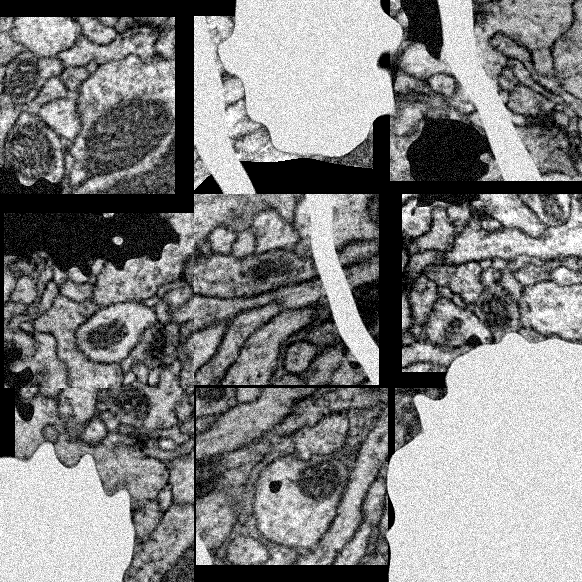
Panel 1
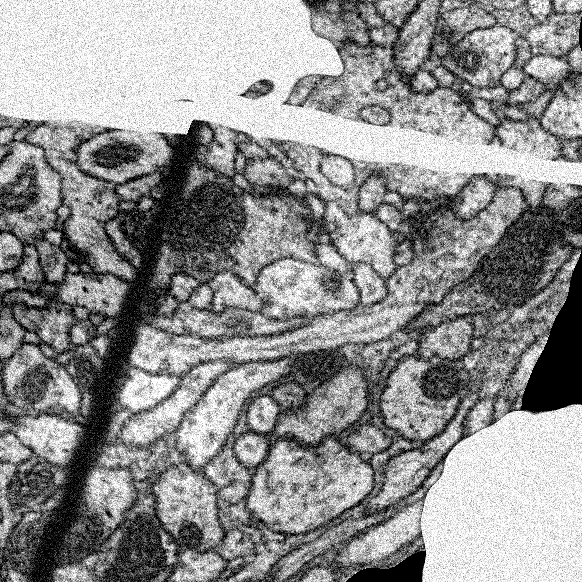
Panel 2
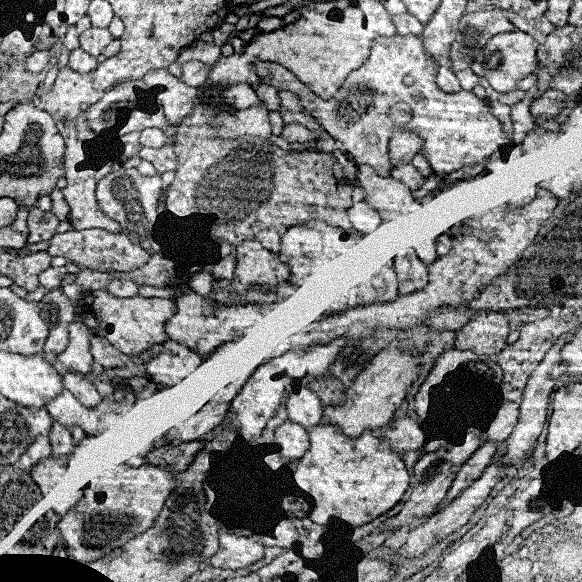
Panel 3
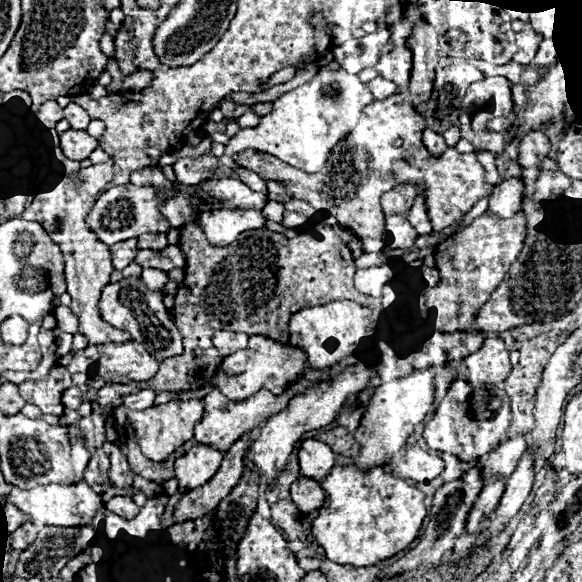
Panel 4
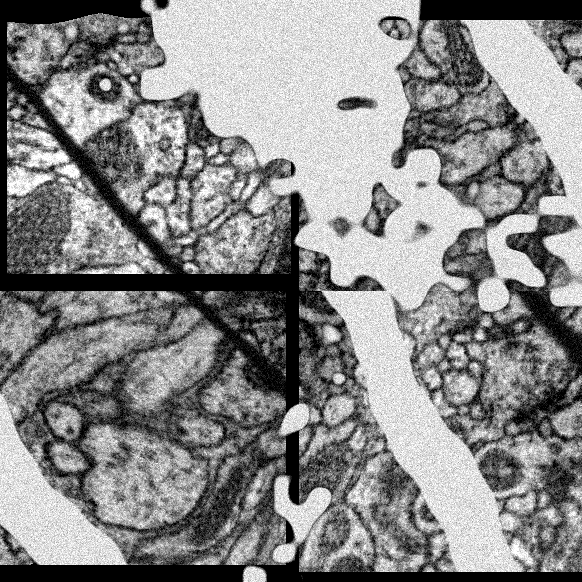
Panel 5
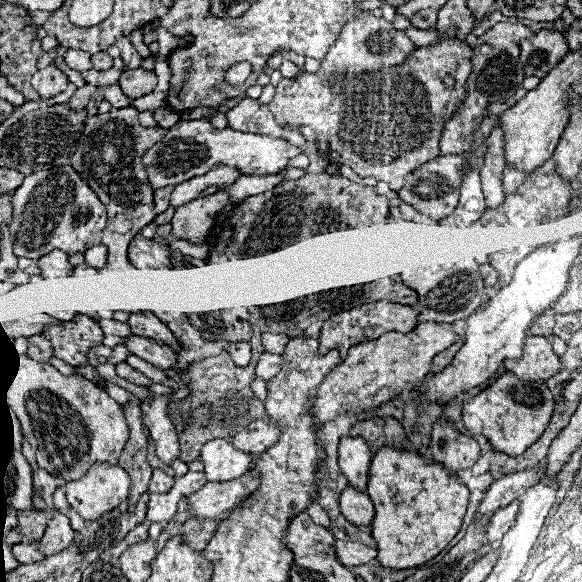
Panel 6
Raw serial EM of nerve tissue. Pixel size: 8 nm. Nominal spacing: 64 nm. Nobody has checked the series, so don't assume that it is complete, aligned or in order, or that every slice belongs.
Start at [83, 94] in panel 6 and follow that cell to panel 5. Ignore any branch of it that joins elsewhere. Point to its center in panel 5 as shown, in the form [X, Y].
[357, 442]

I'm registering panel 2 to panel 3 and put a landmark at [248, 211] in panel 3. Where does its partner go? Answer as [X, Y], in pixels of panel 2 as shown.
[220, 253]

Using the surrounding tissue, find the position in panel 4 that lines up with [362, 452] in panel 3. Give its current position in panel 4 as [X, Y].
[377, 491]

